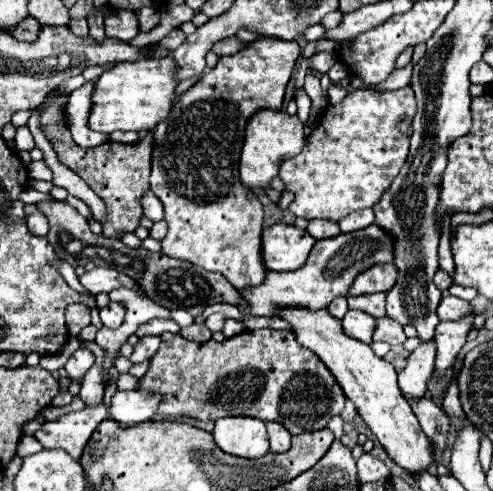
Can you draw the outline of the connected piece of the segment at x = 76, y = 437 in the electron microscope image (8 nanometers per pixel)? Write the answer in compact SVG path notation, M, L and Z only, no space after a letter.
M101 400L97 406L69 412L51 422L45 422L41 430L35 432L35 438L43 444L43 448L63 448L67 454L79 460L93 430L105 418L107 418L107 408L105 400Z

